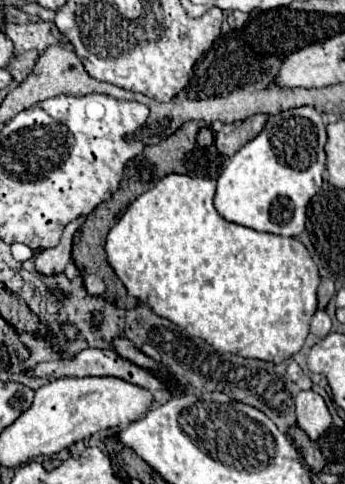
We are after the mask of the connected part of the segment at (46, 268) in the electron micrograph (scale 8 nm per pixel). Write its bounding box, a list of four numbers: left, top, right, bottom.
[35,218,83,276]

